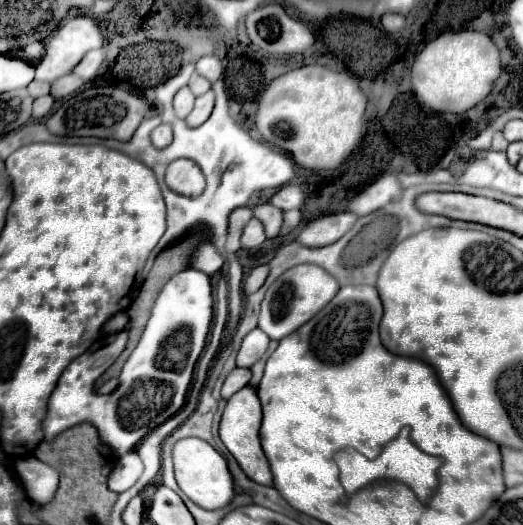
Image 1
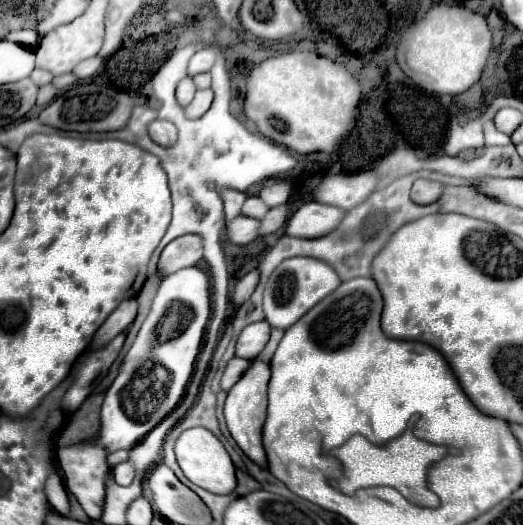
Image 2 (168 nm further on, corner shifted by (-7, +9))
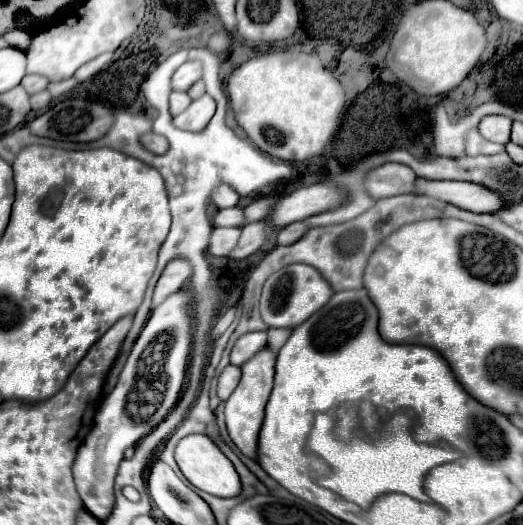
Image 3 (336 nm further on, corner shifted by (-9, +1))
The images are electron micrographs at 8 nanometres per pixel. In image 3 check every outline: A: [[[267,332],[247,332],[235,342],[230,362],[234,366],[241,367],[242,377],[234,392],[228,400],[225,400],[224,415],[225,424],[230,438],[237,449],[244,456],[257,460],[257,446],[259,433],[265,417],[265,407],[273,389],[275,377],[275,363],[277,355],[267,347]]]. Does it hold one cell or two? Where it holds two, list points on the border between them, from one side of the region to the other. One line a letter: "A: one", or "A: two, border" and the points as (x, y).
A: two, border (267, 347), (260, 349), (240, 366)

